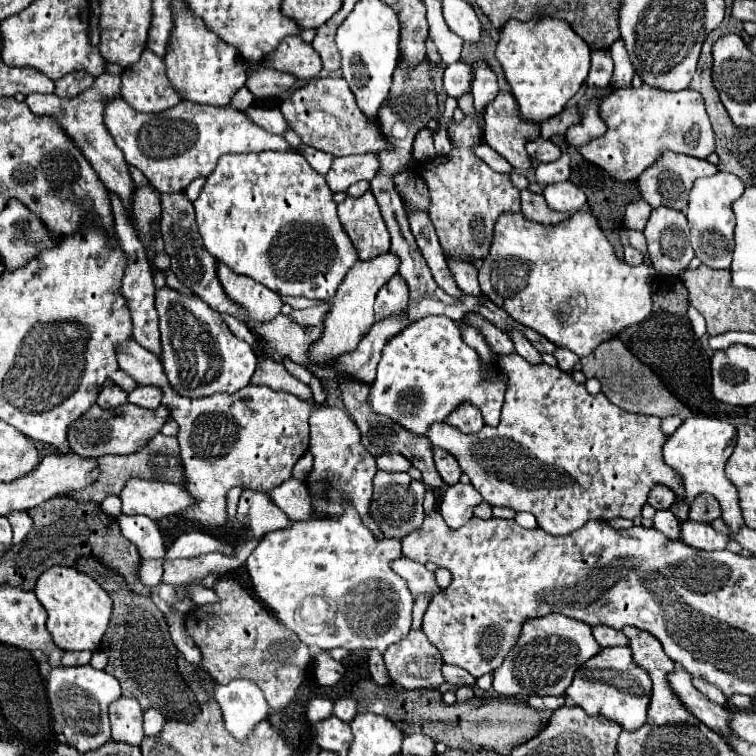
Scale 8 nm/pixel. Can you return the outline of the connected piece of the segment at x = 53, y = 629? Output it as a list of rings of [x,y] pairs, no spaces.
[[[55,565],[39,577],[35,585],[35,595],[47,609],[47,629],[57,647],[65,651],[95,651],[99,647],[111,617],[111,597],[93,577],[77,571],[75,567]]]

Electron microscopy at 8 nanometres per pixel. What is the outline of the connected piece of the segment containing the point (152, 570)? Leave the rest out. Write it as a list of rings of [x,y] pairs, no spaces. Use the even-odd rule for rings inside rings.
[[[143,561],[141,571],[139,571],[139,580],[144,585],[153,587],[161,581],[163,575],[163,561]]]

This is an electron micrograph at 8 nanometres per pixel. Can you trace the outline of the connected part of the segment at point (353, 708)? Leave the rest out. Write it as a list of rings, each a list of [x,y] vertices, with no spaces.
[[[353,695],[339,697],[339,699],[333,703],[333,713],[335,713],[341,721],[349,723],[349,721],[355,717],[355,713],[357,713],[357,699],[355,699]]]

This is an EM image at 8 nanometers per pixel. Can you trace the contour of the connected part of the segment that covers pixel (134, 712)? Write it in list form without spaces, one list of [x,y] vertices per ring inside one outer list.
[[[121,697],[109,705],[111,737],[129,745],[141,745],[143,741],[143,709],[137,699]]]

